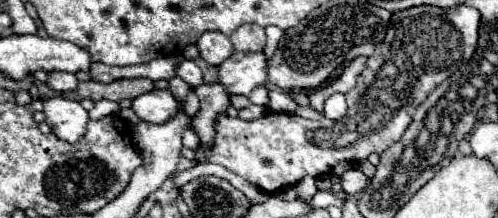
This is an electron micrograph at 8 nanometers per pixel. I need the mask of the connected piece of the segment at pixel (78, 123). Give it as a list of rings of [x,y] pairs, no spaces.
[[[51,97],[45,103],[45,121],[51,125],[53,133],[67,141],[77,143],[85,135],[85,125],[89,121],[89,113],[81,107],[79,101],[71,101],[65,97]]]

